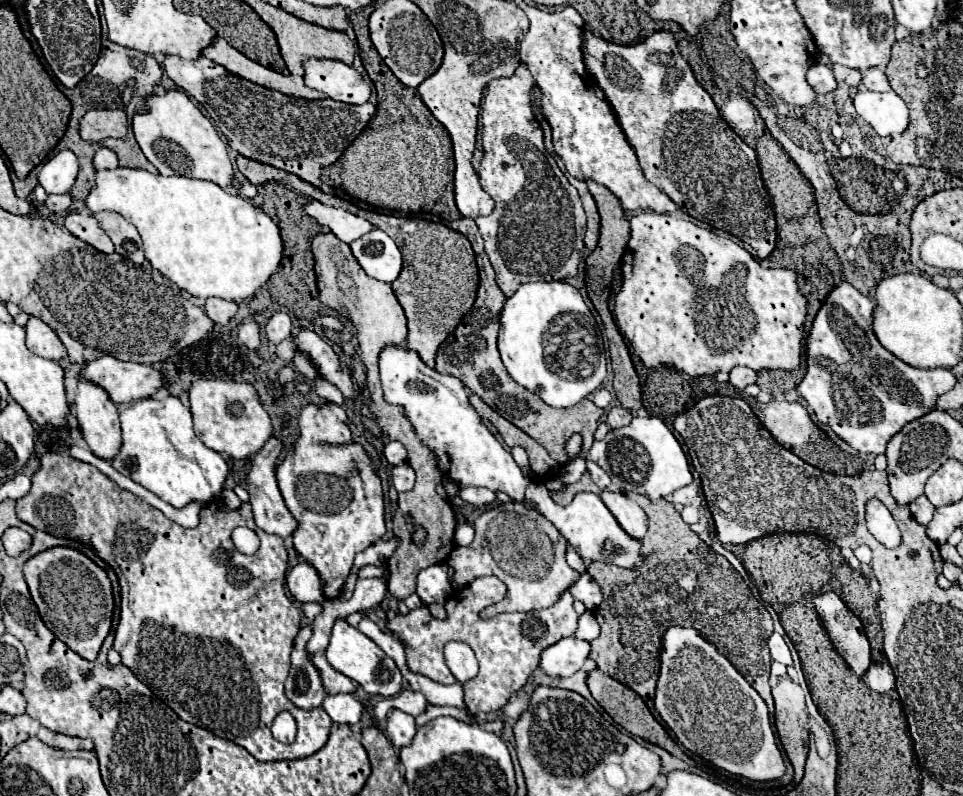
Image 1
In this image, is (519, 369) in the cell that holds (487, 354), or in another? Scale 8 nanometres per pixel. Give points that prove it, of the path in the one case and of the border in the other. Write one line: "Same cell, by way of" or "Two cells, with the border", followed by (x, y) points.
Two cells, with the border (500, 325), (497, 348), (500, 352), (502, 363), (510, 377), (518, 385), (538, 395), (550, 407), (558, 408)

